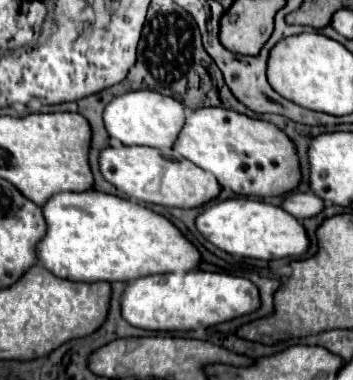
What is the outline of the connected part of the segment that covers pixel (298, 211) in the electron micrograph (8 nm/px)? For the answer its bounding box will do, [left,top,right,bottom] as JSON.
[282,192,324,220]

